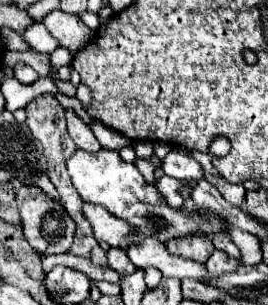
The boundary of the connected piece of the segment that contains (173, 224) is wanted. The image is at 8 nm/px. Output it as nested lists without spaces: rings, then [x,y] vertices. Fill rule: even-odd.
[[[78,149],[68,159],[68,173],[84,203],[102,205],[114,217],[128,221],[128,225],[132,227],[130,231],[132,243],[142,243],[146,237],[154,237],[162,243],[168,243],[184,235],[186,237],[188,235],[208,235],[212,239],[216,233],[228,233],[226,221],[214,211],[198,209],[198,213],[186,213],[186,211],[170,207],[166,199],[160,195],[160,191],[156,189],[156,185],[146,183],[146,179],[136,169],[136,165],[126,163],[118,151],[100,149],[98,153],[88,153],[88,151]]]

